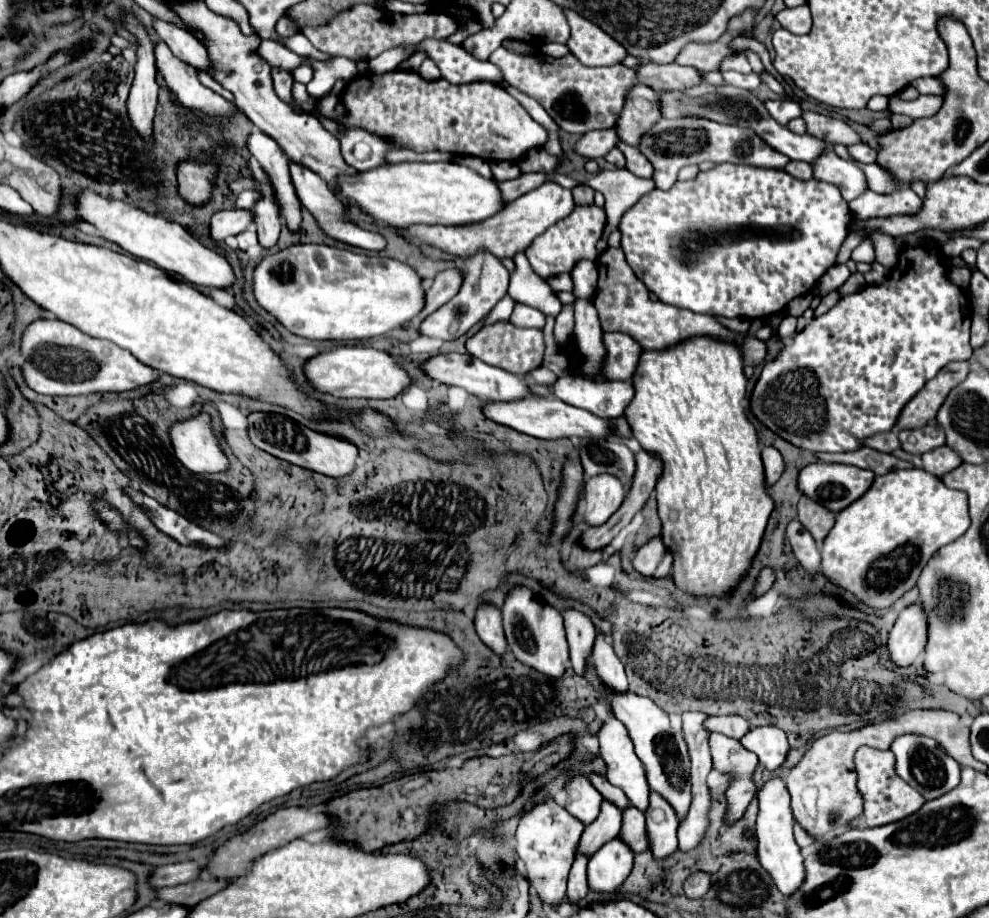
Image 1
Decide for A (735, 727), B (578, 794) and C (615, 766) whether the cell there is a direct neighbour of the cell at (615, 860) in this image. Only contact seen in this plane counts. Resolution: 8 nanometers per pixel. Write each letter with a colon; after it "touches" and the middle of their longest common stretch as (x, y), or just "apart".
A: apart
B: apart
C: apart

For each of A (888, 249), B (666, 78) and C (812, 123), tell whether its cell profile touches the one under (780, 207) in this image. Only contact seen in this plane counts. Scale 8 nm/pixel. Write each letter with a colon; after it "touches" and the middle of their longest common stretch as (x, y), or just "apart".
A: apart
B: apart
C: apart

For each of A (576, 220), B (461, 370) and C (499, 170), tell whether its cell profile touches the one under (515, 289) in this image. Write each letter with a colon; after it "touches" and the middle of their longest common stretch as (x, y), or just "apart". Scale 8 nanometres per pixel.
A: touches (532, 268)
B: apart
C: apart

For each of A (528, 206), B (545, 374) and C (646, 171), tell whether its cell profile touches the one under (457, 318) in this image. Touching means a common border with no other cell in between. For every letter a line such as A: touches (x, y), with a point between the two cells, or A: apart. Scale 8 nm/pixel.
A: touches (479, 252)
B: apart
C: apart

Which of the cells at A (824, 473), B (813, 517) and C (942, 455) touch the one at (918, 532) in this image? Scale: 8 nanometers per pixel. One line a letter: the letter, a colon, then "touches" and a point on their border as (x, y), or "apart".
A: touches (859, 497)
B: touches (829, 529)
C: touches (930, 473)

